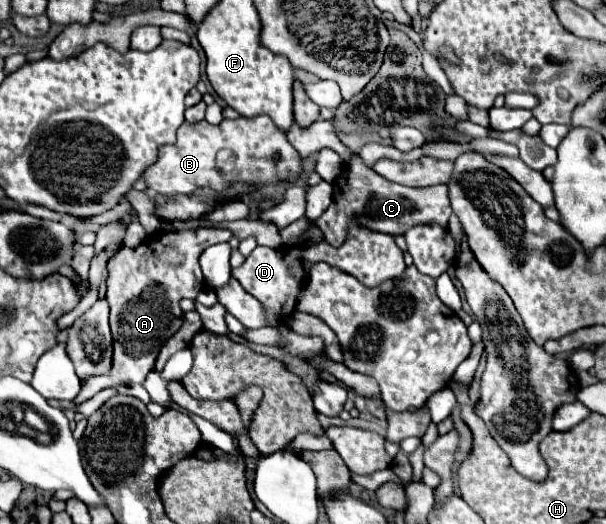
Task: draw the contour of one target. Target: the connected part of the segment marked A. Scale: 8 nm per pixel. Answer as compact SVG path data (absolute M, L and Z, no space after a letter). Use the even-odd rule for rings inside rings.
M198 228L178 230L170 234L152 234L138 248L120 248L108 262L108 304L112 328L112 368L104 376L90 376L82 382L74 404L90 400L108 386L126 382L142 384L152 370L162 344L182 326L182 310L178 300L196 298L204 288L204 278L198 266L200 254L218 242L228 242L230 230Z

